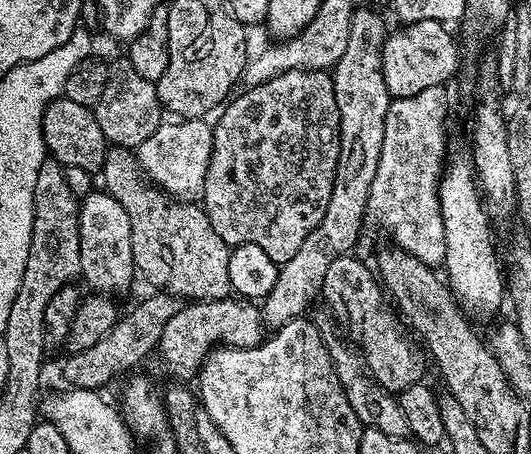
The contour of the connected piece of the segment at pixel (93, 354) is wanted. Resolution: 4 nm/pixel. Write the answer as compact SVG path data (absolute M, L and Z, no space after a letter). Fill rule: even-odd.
M148 293L144 300L129 313L121 318L91 349L82 349L82 353L71 353L64 363L64 375L72 387L91 387L104 389L104 386L115 377L119 371L131 372L148 354L155 352L160 346L160 338L166 329L166 321L174 317L174 313L182 303L175 295L167 293Z

